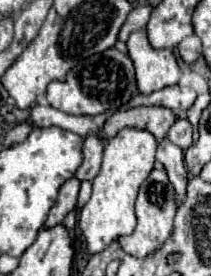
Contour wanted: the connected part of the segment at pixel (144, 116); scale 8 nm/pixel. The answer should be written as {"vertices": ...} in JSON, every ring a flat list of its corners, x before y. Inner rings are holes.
{"vertices":[[140,106,140,108,114,112,100,130,100,134,112,138,114,134,118,134,118,130,126,126,134,126,134,128,150,130,158,140,162,140,168,134,168,128,176,120,178,116,172,110,166,110,166,106]]}

